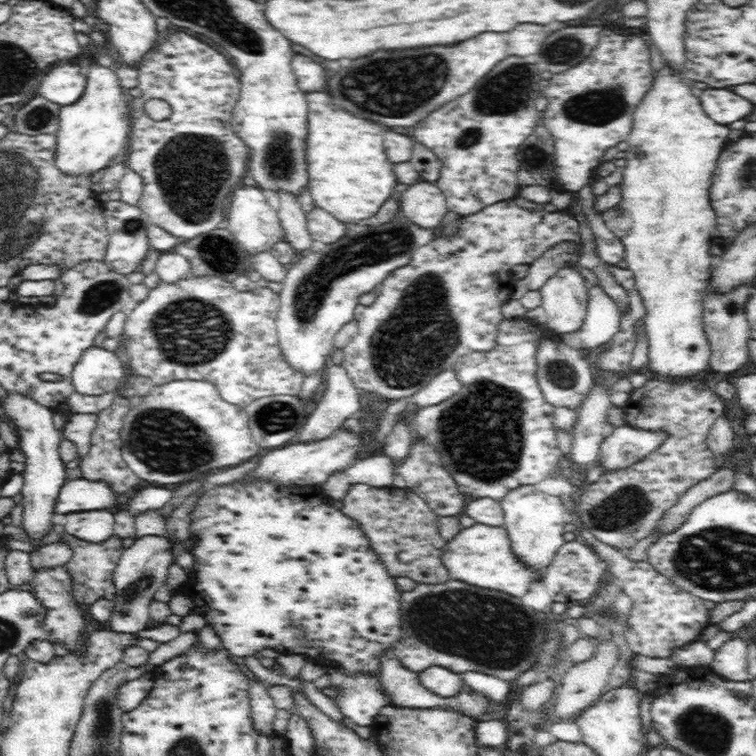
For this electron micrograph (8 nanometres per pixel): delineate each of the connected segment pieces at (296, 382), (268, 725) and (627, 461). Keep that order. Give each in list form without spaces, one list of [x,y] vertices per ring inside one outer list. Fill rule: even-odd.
[[[190,276],[174,284],[160,282],[156,288],[150,289],[145,300],[133,304],[127,312],[123,332],[129,338],[127,349],[131,356],[133,374],[152,379],[154,385],[177,380],[208,381],[218,388],[217,391],[226,402],[241,407],[246,407],[254,400],[265,396],[298,396],[305,376],[291,368],[278,346],[276,318],[281,307],[280,302],[279,294],[268,288],[239,291],[231,282],[217,276]]]
[[[256,680],[251,684],[249,699],[252,703],[253,727],[256,732],[268,736],[279,736],[274,730],[274,723],[272,723],[279,709],[274,705],[274,700],[267,693],[267,687],[263,682]]]
[[[622,423],[612,432],[612,436],[601,441],[600,462],[604,470],[630,467],[648,456],[666,439],[666,430],[642,430]]]

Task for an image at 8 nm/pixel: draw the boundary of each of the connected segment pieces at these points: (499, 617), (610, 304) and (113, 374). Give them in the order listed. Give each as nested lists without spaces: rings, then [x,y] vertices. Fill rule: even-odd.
[[[450,578],[443,584],[423,584],[401,596],[402,640],[391,650],[402,666],[422,672],[430,667],[448,668],[452,672],[481,672],[511,682],[518,680],[520,672],[532,669],[540,660],[536,653],[547,640],[548,622],[537,618],[534,608],[524,606],[520,598],[508,596],[496,590],[484,590],[472,584],[458,582]]]
[[[597,285],[589,290],[588,308],[582,328],[561,338],[572,348],[594,349],[611,341],[619,328],[620,308],[614,299]]]
[[[96,344],[74,365],[72,382],[81,395],[103,395],[118,388],[124,377],[122,361],[114,351]]]

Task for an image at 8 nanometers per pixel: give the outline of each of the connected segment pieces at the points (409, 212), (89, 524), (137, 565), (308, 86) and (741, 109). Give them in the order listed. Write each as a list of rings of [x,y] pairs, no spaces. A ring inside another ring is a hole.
[[[419,180],[404,191],[400,200],[400,215],[421,228],[434,229],[449,211],[444,193],[429,181]]]
[[[106,509],[68,513],[64,530],[84,542],[102,543],[115,534],[114,515]]]
[[[148,535],[136,538],[134,544],[122,552],[113,573],[116,595],[109,620],[112,631],[134,635],[153,624],[149,606],[157,591],[166,584],[168,568],[174,562],[170,548],[172,544],[168,538]]]
[[[295,53],[292,58],[291,69],[296,75],[298,87],[304,93],[317,92],[326,88],[328,70],[322,68],[310,56]]]
[[[709,88],[704,91],[695,90],[694,95],[700,99],[704,112],[718,124],[742,120],[754,110],[752,103],[730,90]]]

